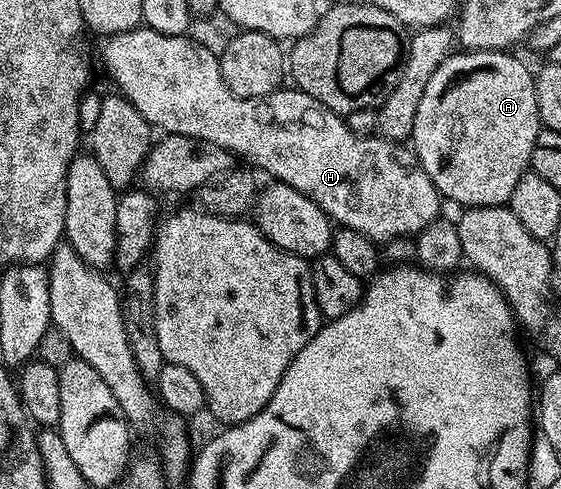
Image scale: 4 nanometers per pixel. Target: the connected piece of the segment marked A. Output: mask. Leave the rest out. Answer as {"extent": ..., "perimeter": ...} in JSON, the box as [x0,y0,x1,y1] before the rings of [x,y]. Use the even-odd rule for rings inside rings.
{"extent":[412,51,540,208],"perimeter":[[[455,51],[432,74],[412,126],[412,151],[432,178],[438,195],[466,208],[497,208],[510,199],[516,182],[530,168],[532,150],[540,131],[534,76],[509,51]]]}

